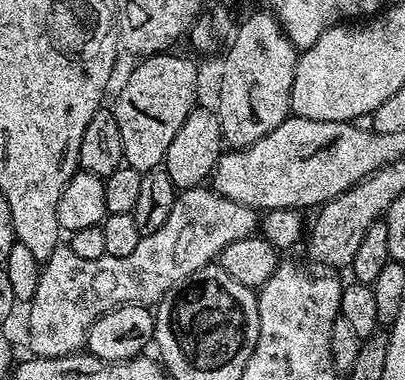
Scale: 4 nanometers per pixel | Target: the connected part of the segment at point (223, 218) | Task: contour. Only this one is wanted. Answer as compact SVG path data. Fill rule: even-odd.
M211 187L185 189L177 196L174 207L170 207L170 215L154 235L141 237L134 252L125 257L104 256L102 259L82 259L74 255L66 247L57 247L50 259L43 262L38 279L38 291L34 291L34 299L28 309L28 345L38 357L65 357L71 353L79 353L87 346L90 327L111 309L119 305L155 306L161 297L181 285L194 271L213 264L220 252L234 239L253 236L258 225L257 210L246 207L242 203L234 203L234 199L226 199Z

